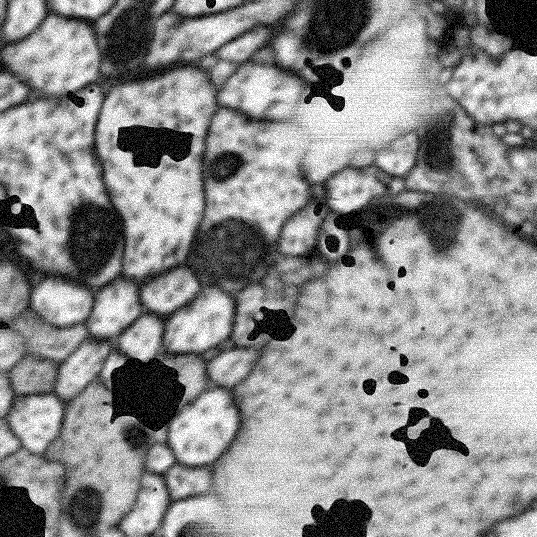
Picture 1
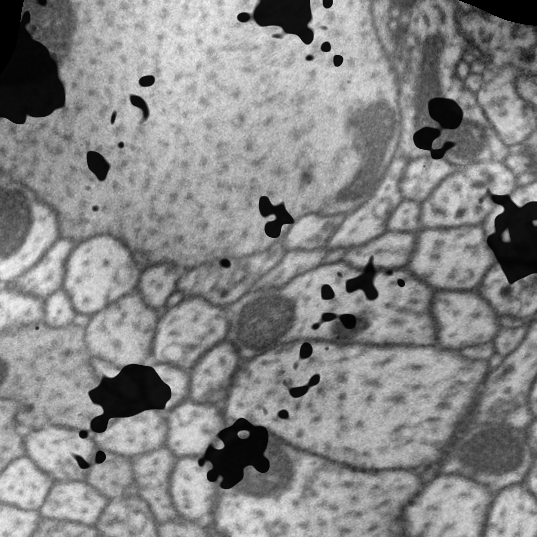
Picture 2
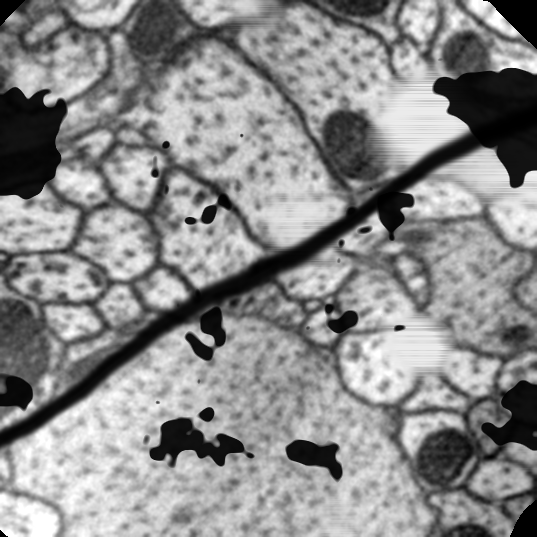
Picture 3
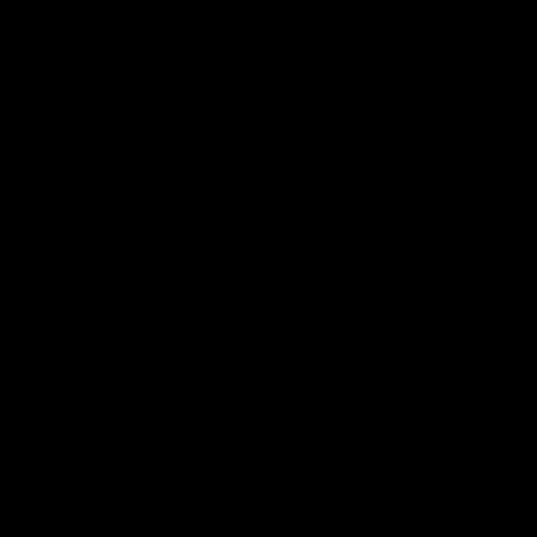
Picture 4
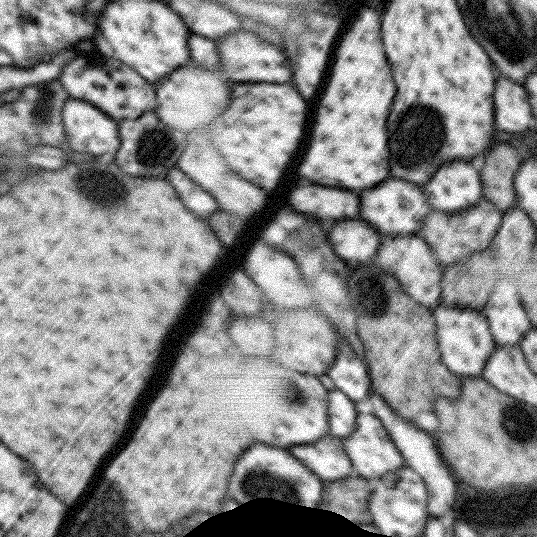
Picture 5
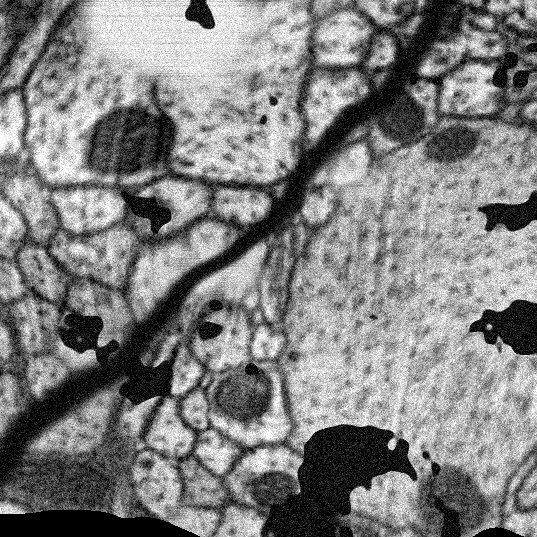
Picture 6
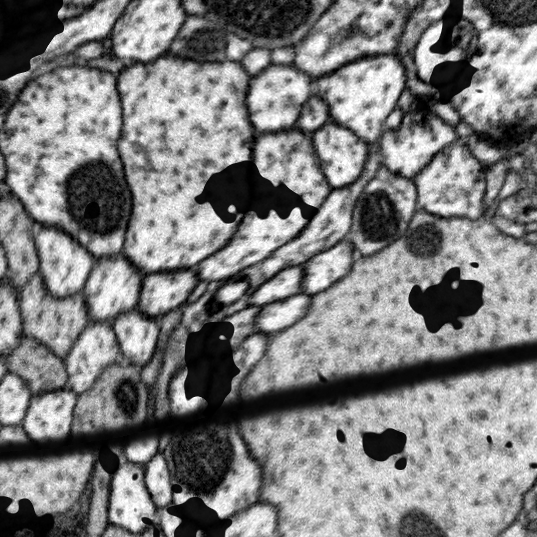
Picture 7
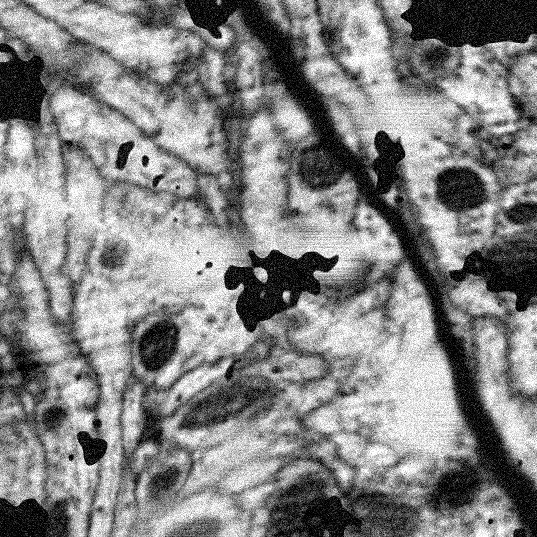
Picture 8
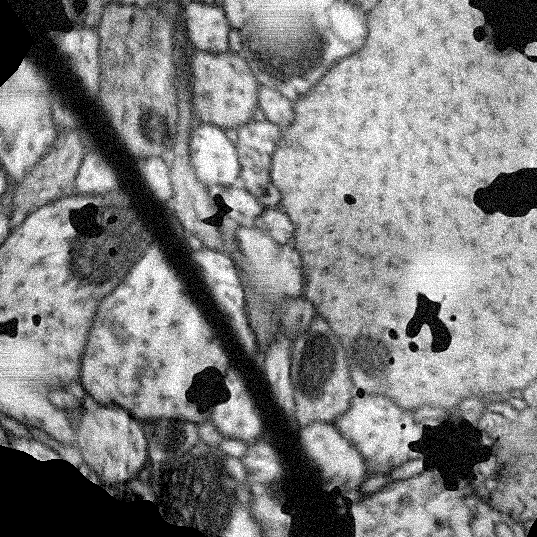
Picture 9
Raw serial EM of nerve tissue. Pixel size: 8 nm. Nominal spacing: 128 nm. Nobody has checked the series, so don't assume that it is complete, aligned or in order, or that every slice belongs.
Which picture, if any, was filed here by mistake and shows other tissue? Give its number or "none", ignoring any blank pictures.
8

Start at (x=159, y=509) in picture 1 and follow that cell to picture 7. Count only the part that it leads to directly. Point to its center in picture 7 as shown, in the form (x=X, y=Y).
(x=131, y=504)

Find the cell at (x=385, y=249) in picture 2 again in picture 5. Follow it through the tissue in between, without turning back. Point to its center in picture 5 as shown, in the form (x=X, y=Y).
(x=201, y=163)

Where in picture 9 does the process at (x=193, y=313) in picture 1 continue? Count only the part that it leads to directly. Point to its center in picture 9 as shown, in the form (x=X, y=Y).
(x=213, y=161)

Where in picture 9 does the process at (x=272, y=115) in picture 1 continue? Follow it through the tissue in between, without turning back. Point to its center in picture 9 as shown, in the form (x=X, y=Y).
(x=241, y=411)

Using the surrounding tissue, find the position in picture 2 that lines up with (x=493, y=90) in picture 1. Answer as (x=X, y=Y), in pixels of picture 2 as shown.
(x=509, y=92)

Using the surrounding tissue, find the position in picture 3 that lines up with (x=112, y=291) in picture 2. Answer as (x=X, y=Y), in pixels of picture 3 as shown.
(x=360, y=341)

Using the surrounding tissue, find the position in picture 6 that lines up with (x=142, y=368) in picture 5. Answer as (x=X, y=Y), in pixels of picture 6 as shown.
(x=443, y=308)

